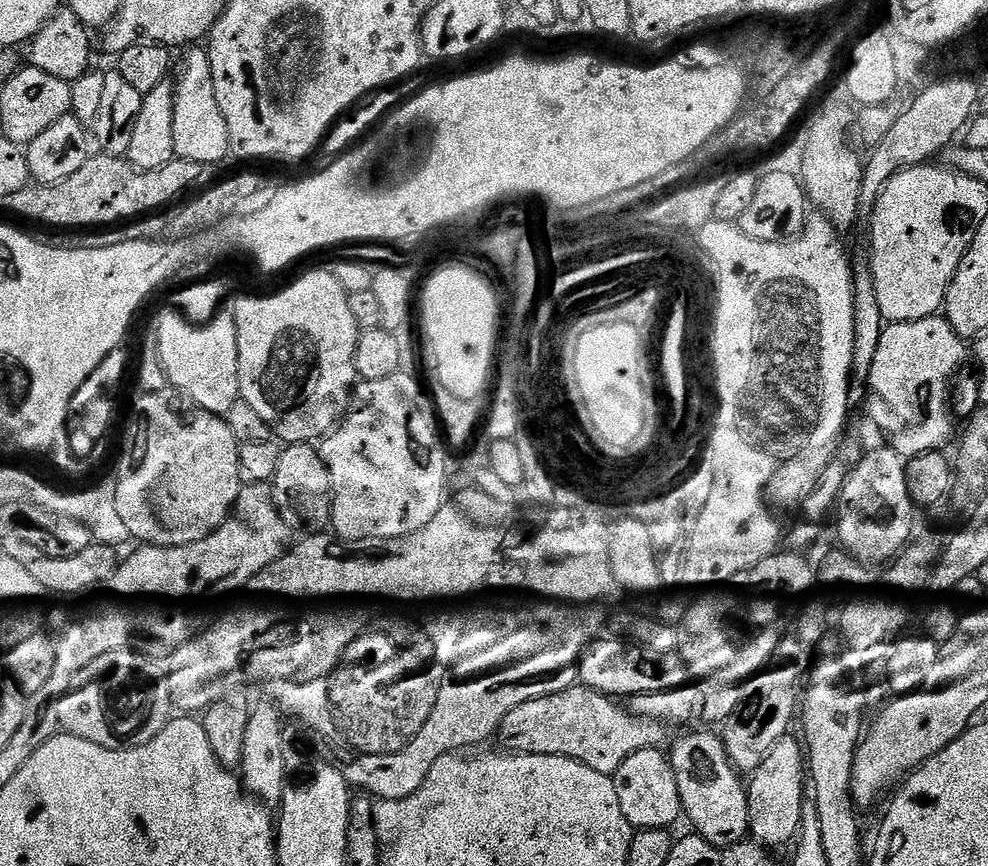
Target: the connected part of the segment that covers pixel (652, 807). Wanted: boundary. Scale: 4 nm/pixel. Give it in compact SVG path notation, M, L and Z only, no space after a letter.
M653 746L630 754L630 758L626 758L626 762L622 762L622 766L618 766L618 770L612 776L618 794L618 806L622 806L626 822L630 822L636 830L646 828L668 830L673 827L671 824L682 816L672 761L665 753L663 756L660 750L659 747Z

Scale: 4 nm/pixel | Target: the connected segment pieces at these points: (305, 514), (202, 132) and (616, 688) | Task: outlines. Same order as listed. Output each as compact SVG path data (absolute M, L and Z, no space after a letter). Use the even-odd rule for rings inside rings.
M289 444L283 449L278 458L278 470L274 470L274 478L270 481L272 485L272 497L276 503L276 509L280 517L288 524L289 529L305 528L308 534L320 534L332 523L332 483L328 467L320 457L319 447L312 444Z
M192 46L183 53L184 61L179 61L174 76L174 126L173 140L175 155L182 160L193 160L201 166L216 164L219 160L229 159L228 131L226 118L218 106L214 94L214 74L210 74L210 58L200 46ZM180 68L180 73L179 72ZM177 75L177 76L176 76Z
M597 639L578 661L578 680L583 687L609 698L643 698L659 696L662 692L672 692L675 688L683 688L689 683L688 669L679 655L659 656L623 639L604 639Z

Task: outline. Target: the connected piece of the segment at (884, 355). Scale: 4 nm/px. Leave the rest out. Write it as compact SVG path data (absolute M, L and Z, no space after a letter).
M940 314L905 324L889 323L883 329L873 365L866 375L868 412L872 415L877 430L888 439L885 440L887 447L894 449L899 456L911 458L947 449L947 444L952 440L952 416L954 417L950 407L950 385L953 383L952 375L959 370L960 363L964 360L964 347L965 341Z

